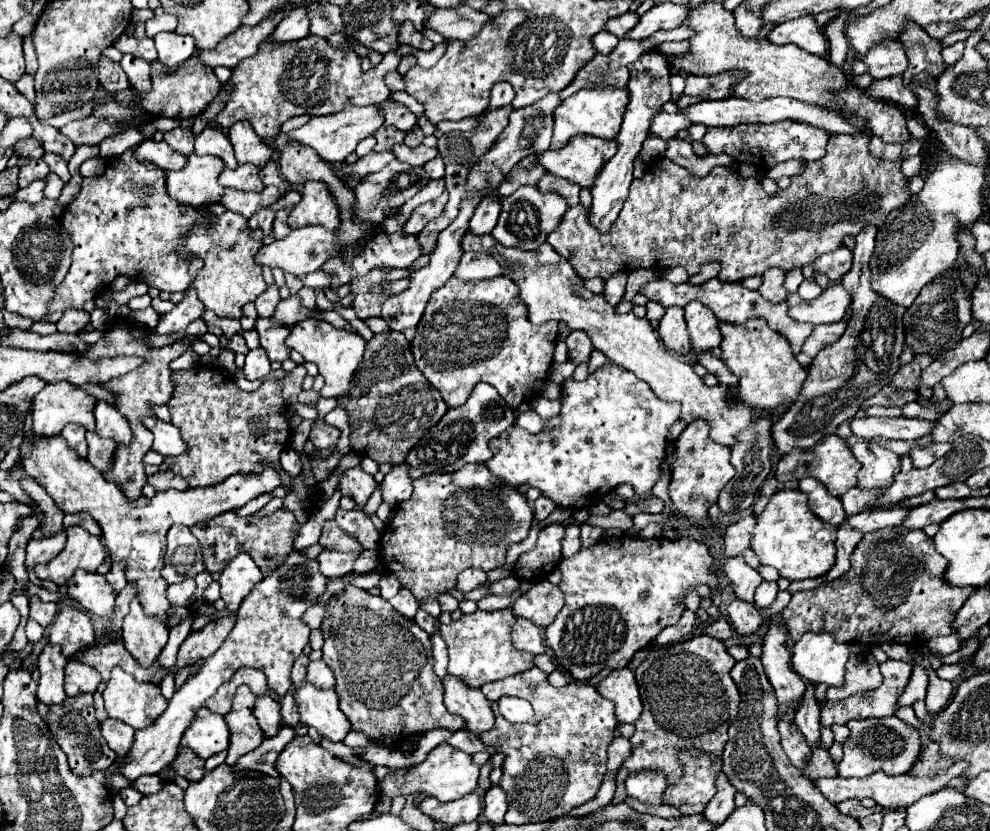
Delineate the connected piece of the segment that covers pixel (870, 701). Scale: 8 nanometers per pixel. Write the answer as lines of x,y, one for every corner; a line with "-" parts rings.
886,660
880,664
882,670
882,684
874,692
860,692
860,696
850,696
848,700
840,700
840,704
828,704
828,700
822,706
820,722
826,728
832,728
834,724
848,724
850,720
862,720
862,718
882,718
882,716
892,716
896,710
896,700
902,694
904,686
908,684
912,676
912,664
898,662
898,660

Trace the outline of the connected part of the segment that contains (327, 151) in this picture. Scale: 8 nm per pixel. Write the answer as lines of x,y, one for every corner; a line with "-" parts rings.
362,106
362,108
344,108
342,112
336,112
336,114
330,114
330,116
316,116
316,118
310,118
308,124
304,124
302,128
290,132
288,136
286,134
280,134
276,138
276,144
274,144
274,150
280,152
288,140
298,140
300,144
306,144
310,148
314,148
324,160
328,160
330,164
336,164
336,162
344,162
344,158
348,154
352,154
358,146
358,142
366,136
372,136
380,126
384,124
384,114
380,112
378,106

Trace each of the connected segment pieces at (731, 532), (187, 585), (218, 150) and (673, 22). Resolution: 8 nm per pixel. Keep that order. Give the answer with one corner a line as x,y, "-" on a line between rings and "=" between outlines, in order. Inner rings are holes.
746,516
742,520
738,520
736,524
726,528
726,536
724,536
724,554
726,556
744,556
744,560
748,562
748,566
758,568
758,556
752,552
750,548
750,532
756,524
754,516
=
186,578
184,582
180,584
172,584
168,586
168,600
174,604
174,606
186,606
186,602
190,600
190,596
194,594
196,590
196,584
194,580
=
210,124
200,132
200,136
196,136
196,154
200,154
200,156
204,156
204,154
218,156
218,158
224,160
224,164
228,168
238,166
228,136
220,128
210,126
=
664,2
664,4
656,4
654,8
650,8
640,22
624,36
624,38
634,38
634,40
642,40
652,36
654,32
668,30
668,28
678,28
684,20
688,18
688,6
678,6
672,2

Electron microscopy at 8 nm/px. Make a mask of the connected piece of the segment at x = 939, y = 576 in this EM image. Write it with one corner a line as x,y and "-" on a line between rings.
894,526
882,528
880,532
870,532
860,540
852,552
850,562
852,568
840,576
840,580
832,580
832,584
818,586
816,590
792,594
792,600
786,610
780,612
780,618
794,642
800,640
806,632
832,632
840,642
864,646
876,646
882,642
926,642
930,638
952,634
956,630
952,620
956,618
960,604
972,596
972,588
956,588
944,584
944,568
948,568
948,560
936,552
932,538
928,538
924,530
900,532
900,526

